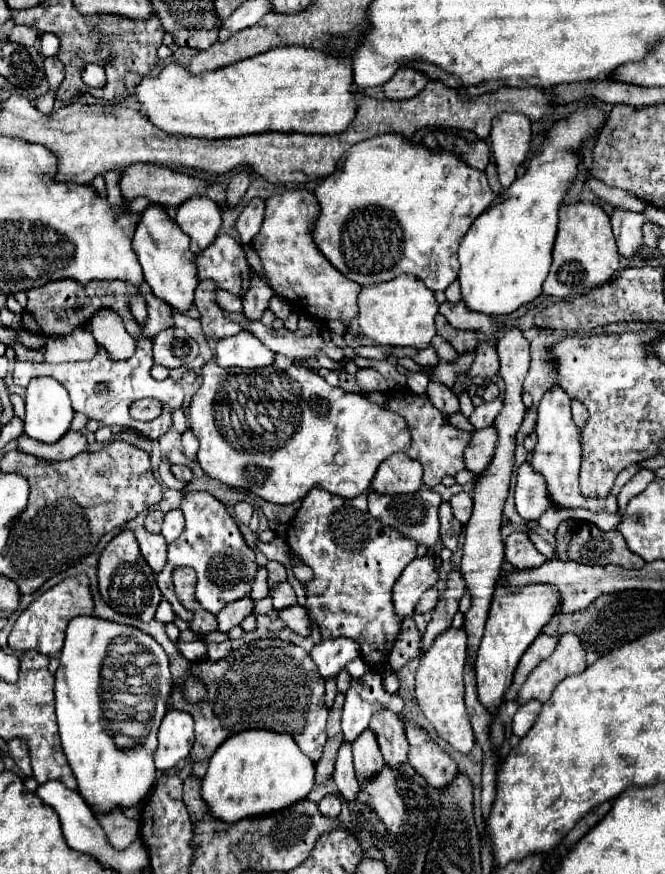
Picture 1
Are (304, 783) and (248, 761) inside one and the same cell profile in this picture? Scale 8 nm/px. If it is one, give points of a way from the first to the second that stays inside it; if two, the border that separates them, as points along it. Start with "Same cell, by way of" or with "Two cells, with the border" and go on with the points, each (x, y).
Same cell, by way of (287, 773), (260, 749)

